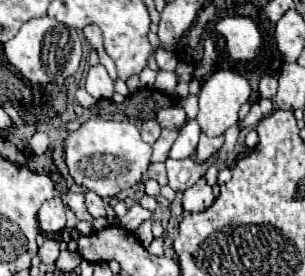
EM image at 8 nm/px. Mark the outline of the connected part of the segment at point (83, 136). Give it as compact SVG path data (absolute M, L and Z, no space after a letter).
M88 120L80 130L72 132L64 144L66 164L74 182L96 192L100 198L114 198L140 182L152 156L152 146L140 138L140 132L132 122Z

